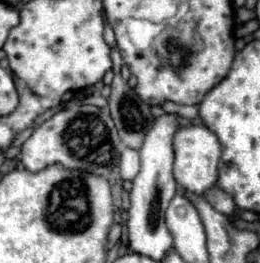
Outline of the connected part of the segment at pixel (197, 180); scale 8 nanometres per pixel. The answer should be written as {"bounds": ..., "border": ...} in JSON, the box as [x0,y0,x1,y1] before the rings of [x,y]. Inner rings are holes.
{"bounds":[173,125,221,195],"border":[[[193,125],[193,127],[181,127],[175,133],[173,139],[175,145],[175,165],[173,165],[173,175],[179,183],[179,187],[183,187],[185,191],[193,193],[193,195],[203,195],[207,189],[217,185],[217,163],[221,157],[221,147],[219,147],[219,139],[213,131],[209,131],[205,125]]]}

